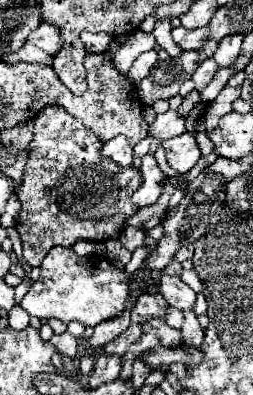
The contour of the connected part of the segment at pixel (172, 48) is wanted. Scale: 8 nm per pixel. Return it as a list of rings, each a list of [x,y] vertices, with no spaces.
[[[158,21],[156,27],[154,27],[154,37],[156,37],[156,43],[168,53],[168,57],[176,59],[184,53],[184,49],[180,51],[178,45],[172,41],[172,35],[170,35],[172,27],[170,27],[170,21]]]

